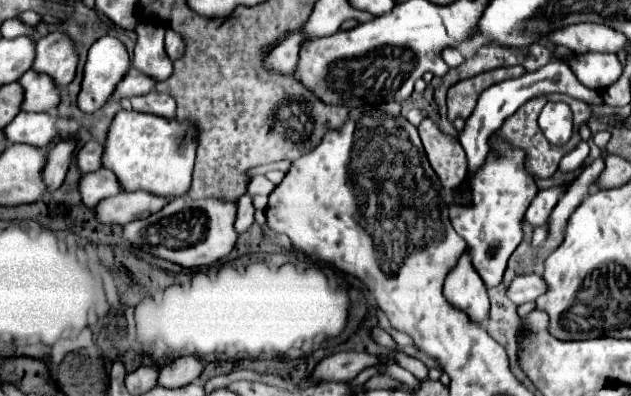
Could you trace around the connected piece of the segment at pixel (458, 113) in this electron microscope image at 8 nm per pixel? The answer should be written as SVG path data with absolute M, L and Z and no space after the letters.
M516 65L516 67L500 67L500 69L492 69L486 73L480 73L472 79L460 81L456 83L450 91L448 91L448 119L454 121L456 117L468 119L476 107L476 101L480 97L480 93L490 87L496 85L498 81L506 81L512 77L520 77L524 75L524 67Z

